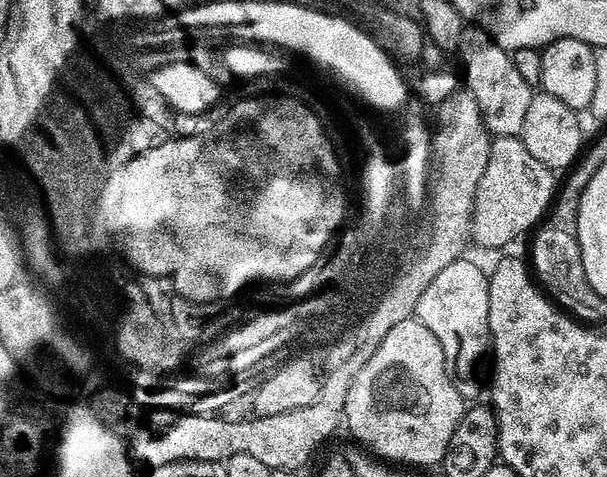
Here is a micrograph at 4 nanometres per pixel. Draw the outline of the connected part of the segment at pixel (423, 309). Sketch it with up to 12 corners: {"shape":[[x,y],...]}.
{"shape":[[459,258],[415,318],[442,344],[465,400],[490,362],[488,274]]}

